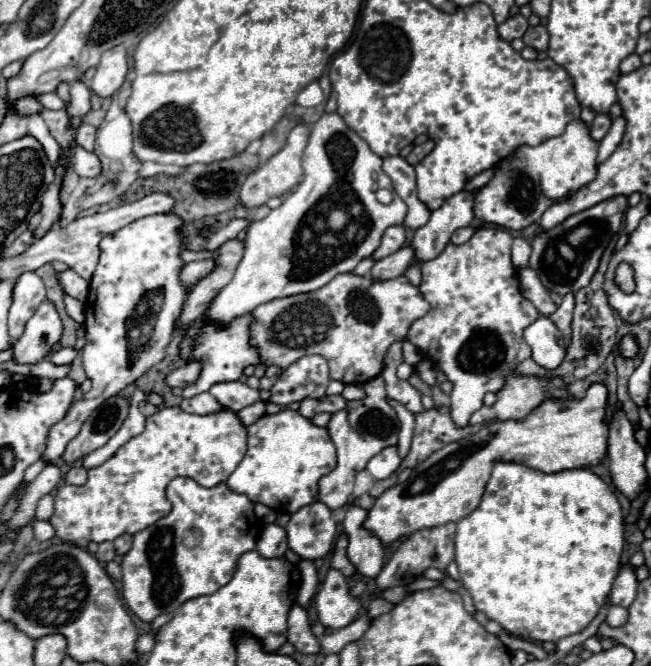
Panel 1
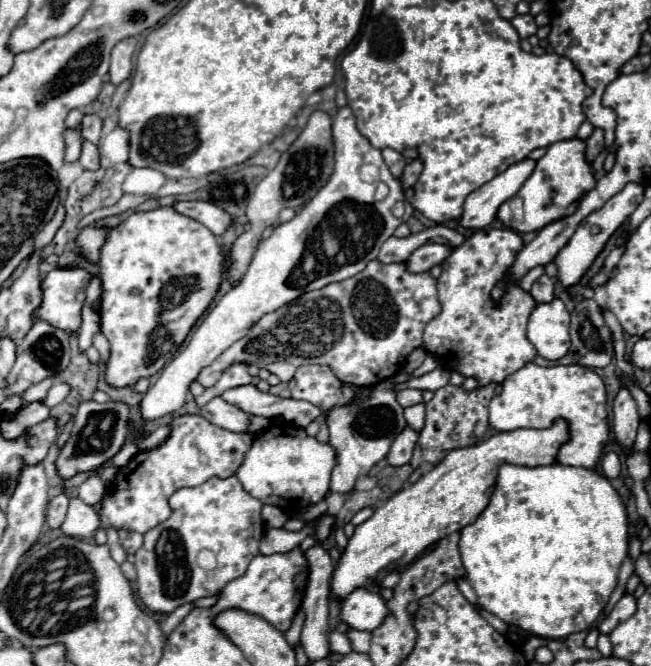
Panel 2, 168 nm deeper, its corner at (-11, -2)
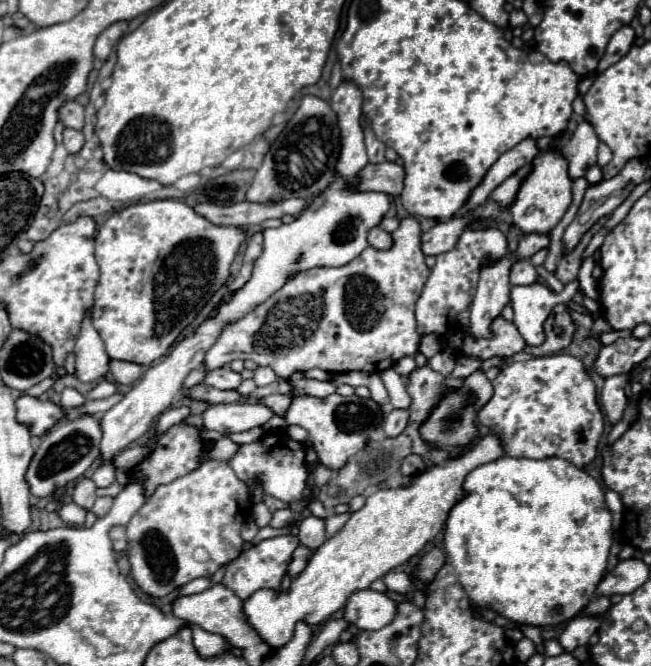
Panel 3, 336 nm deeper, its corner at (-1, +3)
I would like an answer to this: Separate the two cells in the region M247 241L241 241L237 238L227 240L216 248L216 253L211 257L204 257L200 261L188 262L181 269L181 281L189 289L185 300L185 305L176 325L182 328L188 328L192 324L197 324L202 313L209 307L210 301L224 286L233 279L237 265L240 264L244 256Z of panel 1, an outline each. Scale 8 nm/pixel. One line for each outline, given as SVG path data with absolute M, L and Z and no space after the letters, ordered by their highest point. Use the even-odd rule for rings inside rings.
M232 238L216 248L216 253L211 256L214 262L213 270L189 289L185 305L176 323L178 327L188 328L199 322L200 316L209 307L213 297L233 279L237 265L244 256L246 243L247 241Z
M204 257L200 261L188 262L181 269L181 281L186 288L191 289L201 277L207 276L213 270L214 262L211 257Z

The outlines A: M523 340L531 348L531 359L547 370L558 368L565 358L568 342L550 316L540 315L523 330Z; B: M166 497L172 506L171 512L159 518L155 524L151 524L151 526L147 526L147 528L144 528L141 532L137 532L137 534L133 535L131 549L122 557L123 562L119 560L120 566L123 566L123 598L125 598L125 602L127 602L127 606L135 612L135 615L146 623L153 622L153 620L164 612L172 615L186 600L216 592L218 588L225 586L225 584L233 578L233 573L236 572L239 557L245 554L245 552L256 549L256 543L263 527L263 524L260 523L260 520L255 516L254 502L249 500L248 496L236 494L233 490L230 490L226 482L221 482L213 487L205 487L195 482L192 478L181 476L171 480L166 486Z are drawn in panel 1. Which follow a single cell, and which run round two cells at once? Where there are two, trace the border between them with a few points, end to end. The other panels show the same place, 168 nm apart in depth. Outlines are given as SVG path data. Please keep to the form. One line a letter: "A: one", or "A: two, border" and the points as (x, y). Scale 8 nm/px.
A: one
B: one

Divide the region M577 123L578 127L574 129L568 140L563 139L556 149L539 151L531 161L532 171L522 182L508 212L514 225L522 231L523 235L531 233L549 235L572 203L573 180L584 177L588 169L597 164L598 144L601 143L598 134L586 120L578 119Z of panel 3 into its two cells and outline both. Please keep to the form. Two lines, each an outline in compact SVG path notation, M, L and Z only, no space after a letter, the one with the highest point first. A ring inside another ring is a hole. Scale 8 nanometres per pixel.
M581 119L577 123L570 138L563 139L556 148L568 164L568 176L573 180L584 177L588 169L597 164L598 144L601 143L591 123Z
M555 148L539 151L531 164L532 171L522 182L508 214L523 235L531 233L549 235L562 220L564 213L568 211L568 207L572 203L573 179L568 176L568 164L564 157Z

